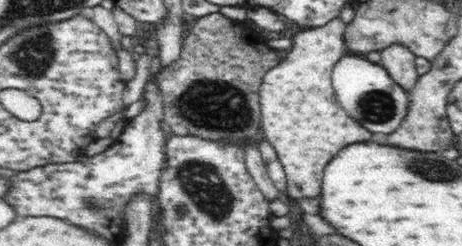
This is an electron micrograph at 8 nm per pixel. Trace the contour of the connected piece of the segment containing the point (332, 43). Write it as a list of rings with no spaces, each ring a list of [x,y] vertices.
[[[338,18],[324,26],[298,32],[292,37],[290,52],[282,54],[286,56],[282,64],[271,68],[259,86],[264,138],[274,146],[283,172],[286,172],[288,196],[297,201],[320,198],[322,172],[344,146],[368,142],[378,136],[350,118],[334,100],[330,72],[334,68],[334,60],[348,53],[344,40],[346,26]]]

